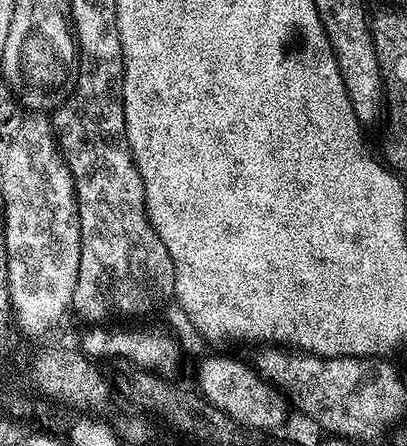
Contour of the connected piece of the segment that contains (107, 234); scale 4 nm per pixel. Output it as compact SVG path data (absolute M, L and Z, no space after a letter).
M118 75L114 79L114 89L108 85L108 91L104 91L100 99L94 99L90 93L90 97L70 97L61 106L66 111L74 111L74 119L70 119L70 143L66 143L61 152L72 175L72 190L79 222L79 276L76 278L76 289L72 293L68 320L69 326L78 327L77 329L89 329L99 321L109 320L106 319L109 315L150 311L153 307L160 306L165 299L169 300L174 293L174 266L170 254L160 237L146 222L146 202L130 148L130 108L126 106L126 97L118 97Z

